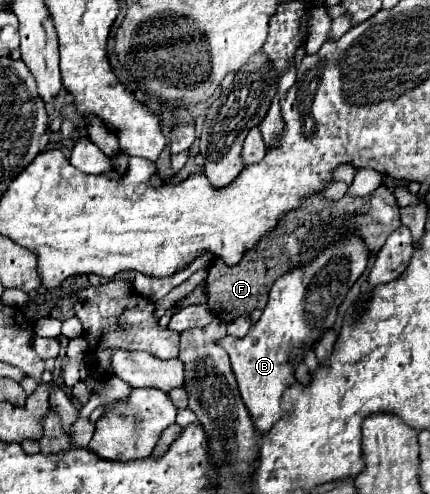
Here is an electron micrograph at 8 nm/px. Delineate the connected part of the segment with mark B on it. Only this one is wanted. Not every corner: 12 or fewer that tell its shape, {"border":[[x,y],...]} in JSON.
{"border":[[348,232],[280,276],[224,350],[256,430],[368,262]]}

